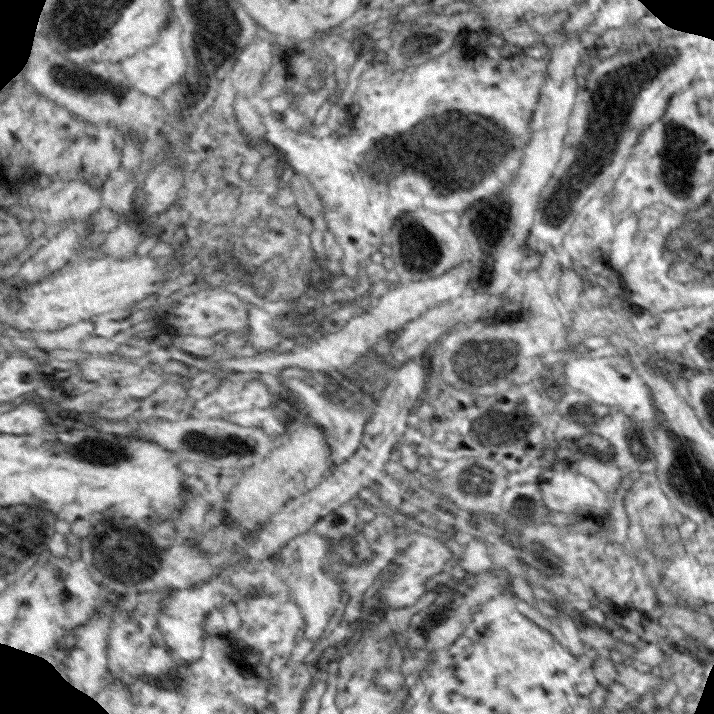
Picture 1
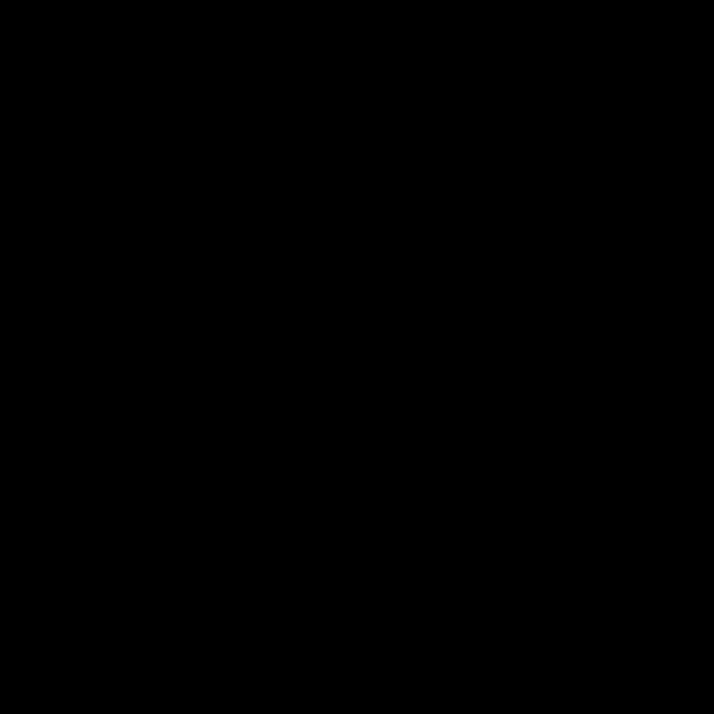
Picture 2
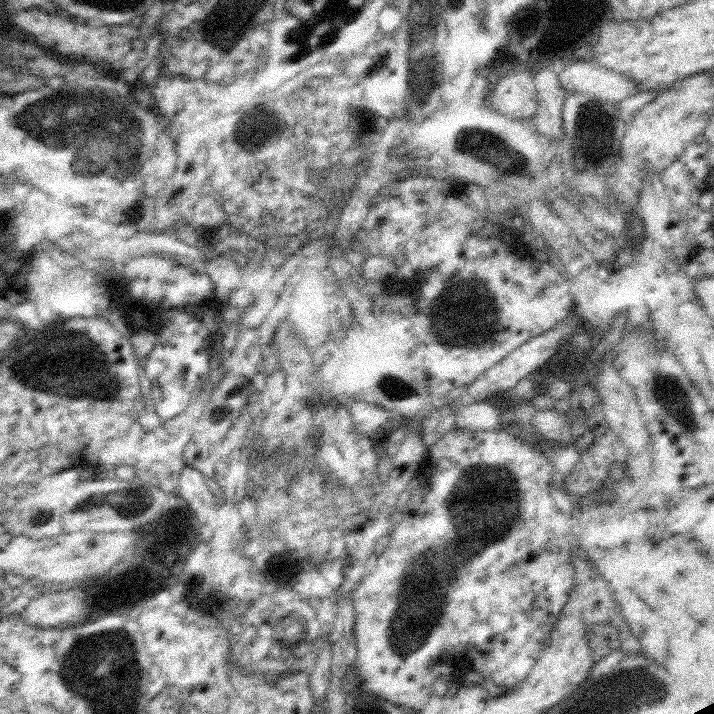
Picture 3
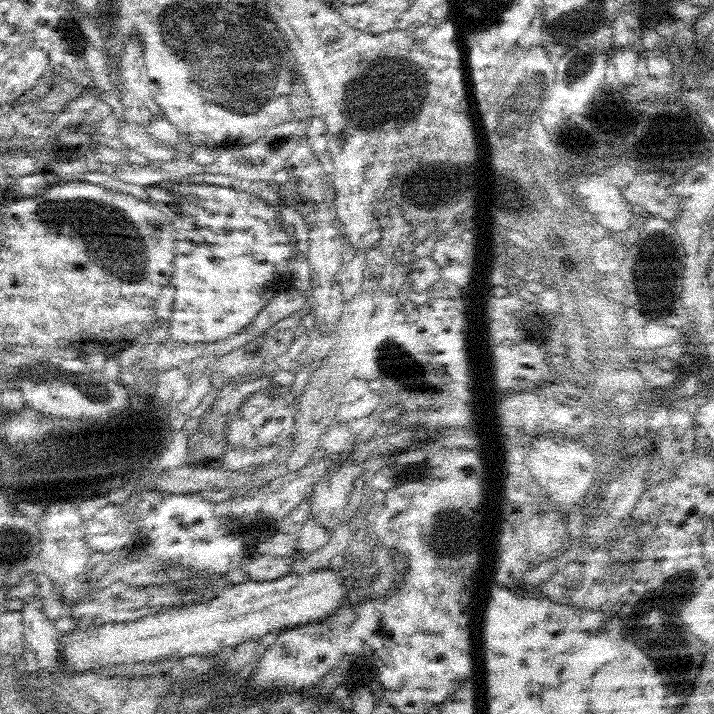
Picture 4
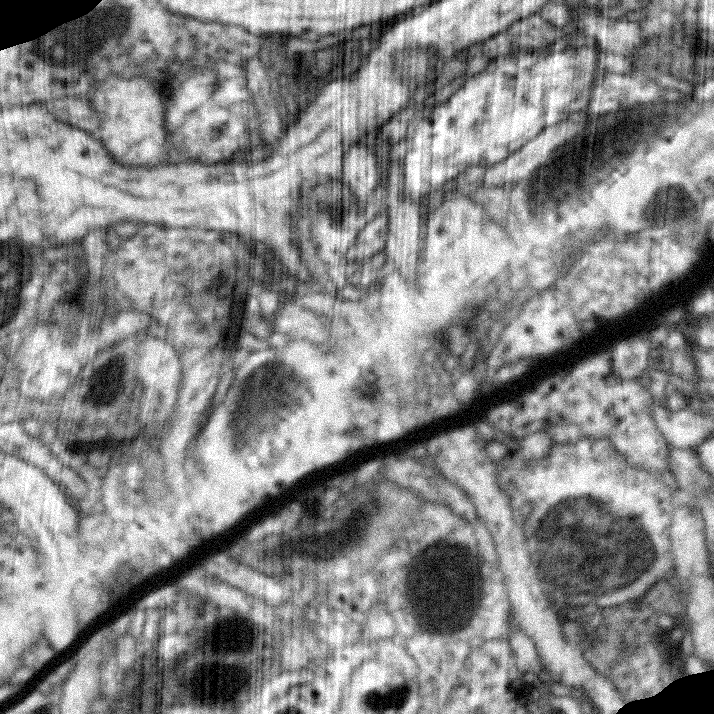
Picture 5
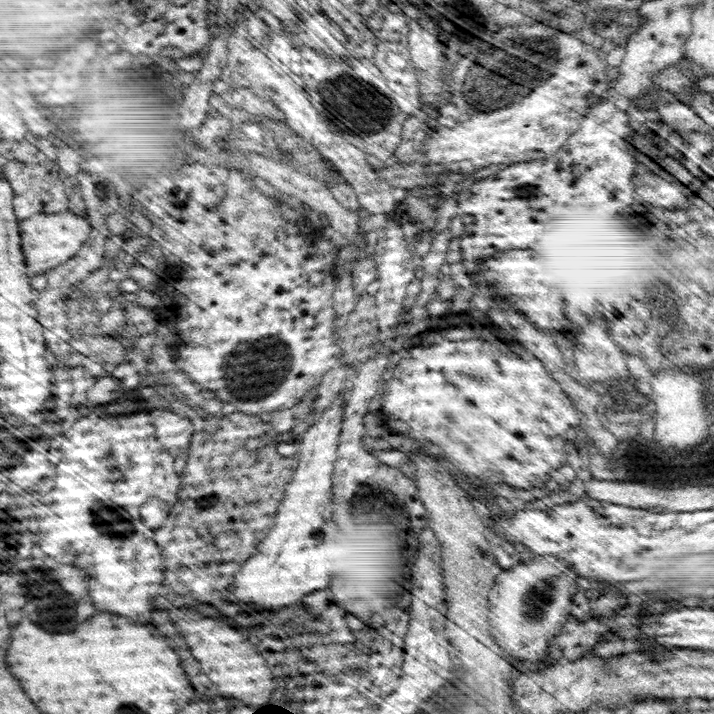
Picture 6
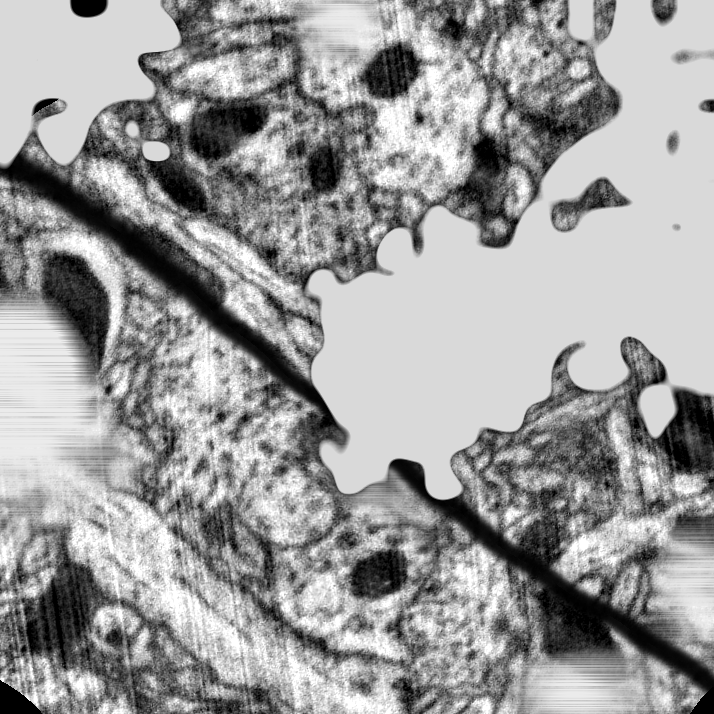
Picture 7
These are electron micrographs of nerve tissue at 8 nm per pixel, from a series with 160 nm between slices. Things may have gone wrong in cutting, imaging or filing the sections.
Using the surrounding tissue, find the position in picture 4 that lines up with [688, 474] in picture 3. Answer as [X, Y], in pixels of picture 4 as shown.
[599, 603]

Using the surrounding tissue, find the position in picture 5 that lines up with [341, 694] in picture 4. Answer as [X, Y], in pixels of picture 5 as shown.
[273, 38]

